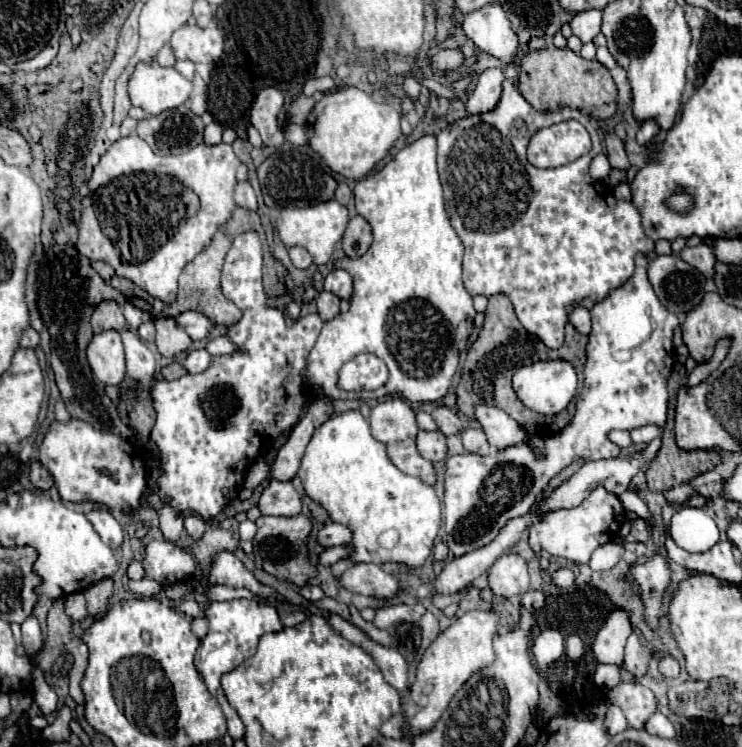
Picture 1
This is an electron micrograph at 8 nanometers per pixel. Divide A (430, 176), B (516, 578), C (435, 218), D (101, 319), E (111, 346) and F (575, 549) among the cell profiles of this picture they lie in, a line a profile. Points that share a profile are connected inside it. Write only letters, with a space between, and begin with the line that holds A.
A C
B
D
E
F

